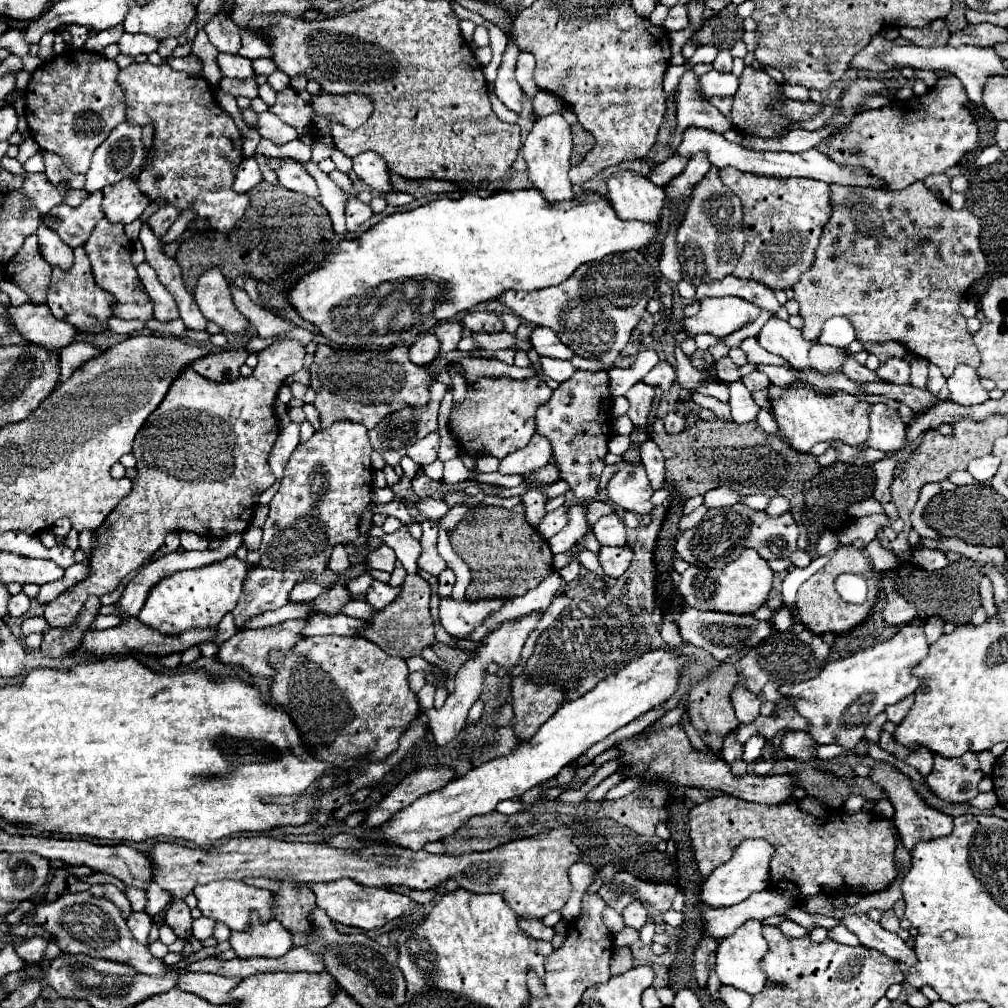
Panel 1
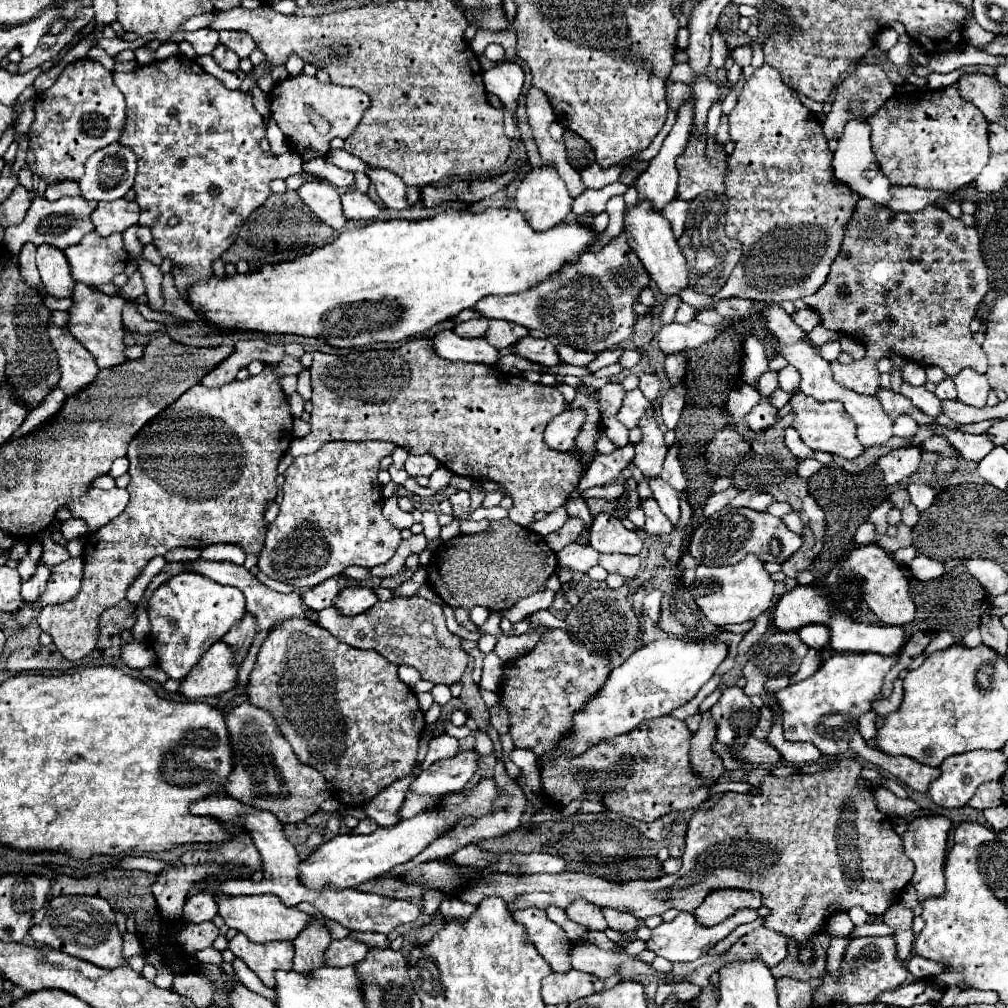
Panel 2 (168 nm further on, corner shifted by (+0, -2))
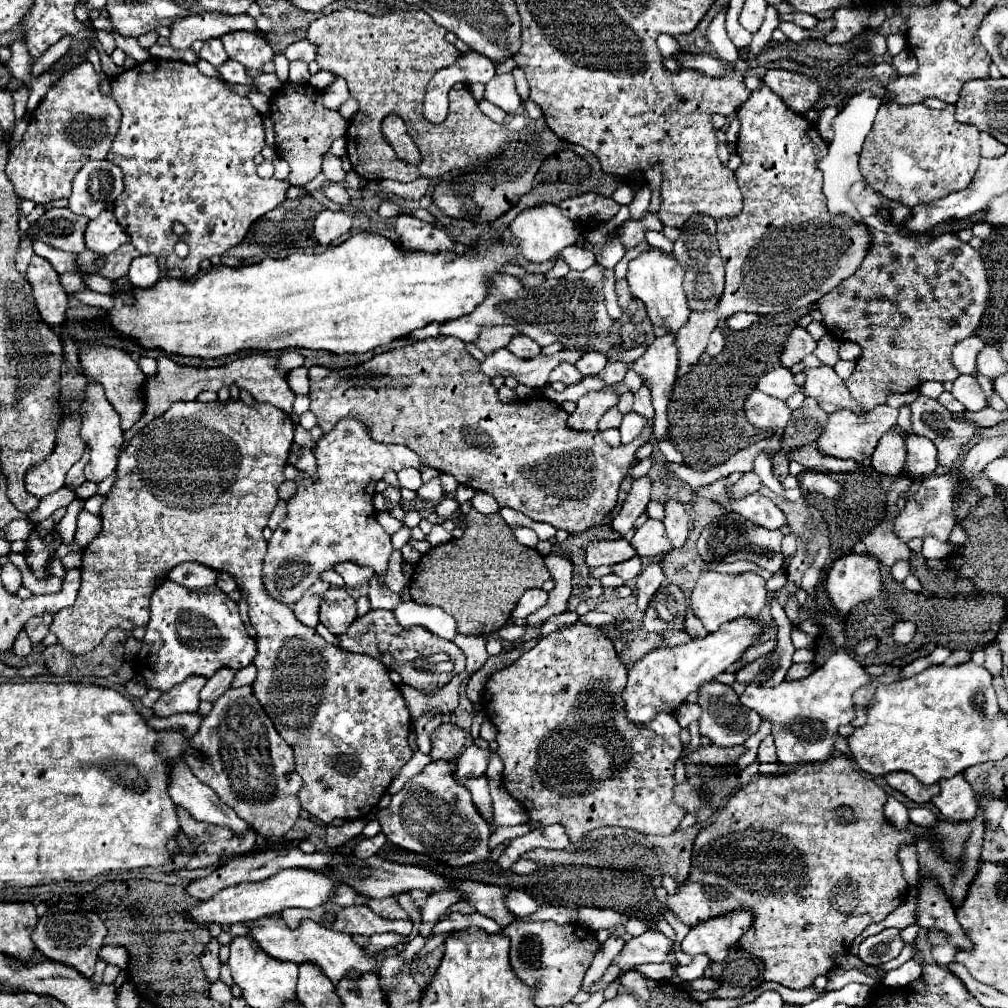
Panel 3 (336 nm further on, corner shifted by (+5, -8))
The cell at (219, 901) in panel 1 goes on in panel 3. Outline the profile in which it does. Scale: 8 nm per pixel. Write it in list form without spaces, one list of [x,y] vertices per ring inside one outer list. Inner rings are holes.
[[[271,915],[271,917],[263,917],[259,921],[249,921],[247,923],[247,935],[271,957],[281,959],[281,961],[295,961],[299,963],[315,963],[317,967],[321,967],[321,971],[333,981],[337,983],[349,969],[355,969],[357,973],[367,973],[367,971],[375,971],[375,959],[367,957],[361,949],[361,945],[357,945],[349,933],[339,933],[333,929],[327,929],[315,921],[301,921],[301,925],[297,929],[291,929],[285,925],[285,921],[279,915]]]

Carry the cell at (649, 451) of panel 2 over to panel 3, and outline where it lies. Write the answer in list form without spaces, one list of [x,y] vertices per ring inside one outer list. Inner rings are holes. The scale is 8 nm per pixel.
[[[649,475],[639,477],[639,479],[633,481],[631,489],[627,491],[625,501],[621,503],[619,513],[615,515],[615,519],[611,523],[615,531],[619,531],[621,535],[625,535],[633,527],[635,519],[645,511],[649,499],[651,499],[651,489],[653,489],[653,483],[651,483]]]

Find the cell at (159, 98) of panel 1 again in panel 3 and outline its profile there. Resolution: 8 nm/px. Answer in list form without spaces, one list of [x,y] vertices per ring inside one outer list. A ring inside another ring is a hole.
[[[151,57],[113,77],[111,97],[117,101],[123,117],[107,159],[121,167],[125,179],[125,191],[117,197],[113,213],[143,255],[157,255],[161,271],[179,269],[183,279],[191,279],[199,273],[203,259],[223,255],[241,243],[251,223],[285,199],[285,191],[289,189],[287,179],[261,179],[255,171],[253,157],[265,147],[263,117],[253,109],[247,97],[233,93],[219,79],[207,77],[195,65],[183,61]],[[173,221],[183,223],[187,233],[177,237],[171,231]],[[177,241],[189,245],[185,259],[173,253]]]

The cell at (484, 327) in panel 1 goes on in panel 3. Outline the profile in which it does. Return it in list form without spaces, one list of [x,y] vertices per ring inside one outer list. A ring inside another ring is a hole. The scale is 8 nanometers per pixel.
[[[521,333],[511,339],[511,345],[507,345],[507,349],[509,349],[511,353],[515,353],[517,357],[521,357],[521,359],[537,357],[539,351],[541,351],[541,347],[539,347],[535,341],[531,341],[529,337],[525,337],[525,335],[521,335]]]

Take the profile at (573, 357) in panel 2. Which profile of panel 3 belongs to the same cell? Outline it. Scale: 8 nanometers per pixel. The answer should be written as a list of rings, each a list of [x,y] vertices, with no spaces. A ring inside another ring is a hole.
[[[587,351],[587,353],[575,363],[575,367],[577,367],[583,375],[593,375],[593,373],[599,373],[599,371],[603,369],[605,363],[607,363],[605,353],[599,353],[599,351]]]

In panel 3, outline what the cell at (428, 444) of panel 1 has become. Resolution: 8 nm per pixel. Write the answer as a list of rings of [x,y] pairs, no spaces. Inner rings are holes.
[[[409,467],[409,469],[401,469],[401,471],[397,473],[397,477],[399,477],[401,487],[407,487],[407,489],[419,489],[419,487],[423,485],[419,469],[411,469],[411,467]]]

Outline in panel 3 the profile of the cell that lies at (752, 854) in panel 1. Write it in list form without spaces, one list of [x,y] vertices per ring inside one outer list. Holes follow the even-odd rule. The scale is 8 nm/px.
[[[745,909],[739,913],[725,913],[723,917],[711,917],[711,921],[701,921],[691,927],[687,937],[681,941],[681,949],[691,955],[707,953],[711,961],[723,961],[727,957],[727,949],[737,945],[751,921],[753,917]]]

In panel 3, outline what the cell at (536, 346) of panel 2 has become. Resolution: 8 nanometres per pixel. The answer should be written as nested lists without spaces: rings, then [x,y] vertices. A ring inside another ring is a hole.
[[[563,363],[563,365],[559,365],[559,369],[551,371],[549,383],[553,383],[553,381],[563,381],[565,385],[573,385],[573,383],[579,383],[581,377],[583,377],[583,375],[581,375],[571,363]]]

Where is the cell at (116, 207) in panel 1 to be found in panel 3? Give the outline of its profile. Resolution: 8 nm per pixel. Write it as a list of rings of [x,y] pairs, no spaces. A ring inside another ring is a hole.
[[[103,211],[97,219],[91,219],[85,231],[87,249],[107,255],[127,243],[129,237],[123,233],[123,227],[115,221],[113,211]]]

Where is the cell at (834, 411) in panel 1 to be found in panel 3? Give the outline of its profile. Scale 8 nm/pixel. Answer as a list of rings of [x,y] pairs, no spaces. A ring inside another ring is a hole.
[[[879,405],[873,411],[869,411],[865,415],[865,421],[857,421],[857,415],[847,411],[847,409],[839,409],[829,413],[827,425],[823,427],[823,433],[819,435],[819,439],[815,441],[817,449],[825,455],[837,457],[837,459],[855,459],[855,461],[865,461],[867,457],[873,455],[873,449],[877,445],[877,441],[881,439],[881,435],[885,431],[889,431],[891,425],[897,423],[897,409],[889,407],[889,405]]]

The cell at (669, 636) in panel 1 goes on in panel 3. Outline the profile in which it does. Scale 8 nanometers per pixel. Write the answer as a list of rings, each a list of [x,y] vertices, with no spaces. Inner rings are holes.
[[[651,563],[649,567],[643,569],[643,573],[637,577],[637,605],[639,605],[639,611],[645,611],[651,597],[661,587],[661,583],[663,583],[663,573],[661,573],[661,567],[657,563]]]

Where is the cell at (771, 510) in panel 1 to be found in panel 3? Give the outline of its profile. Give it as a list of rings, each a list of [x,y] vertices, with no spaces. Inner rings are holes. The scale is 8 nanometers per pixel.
[[[789,533],[789,535],[785,535],[783,537],[783,545],[781,545],[781,553],[783,553],[783,557],[785,557],[785,561],[789,561],[793,555],[795,555],[795,551],[797,551],[797,535],[795,533]]]

